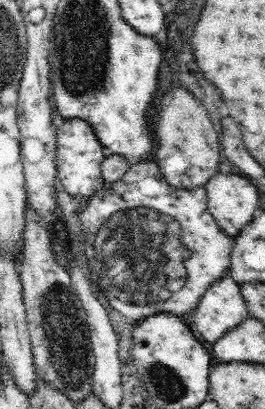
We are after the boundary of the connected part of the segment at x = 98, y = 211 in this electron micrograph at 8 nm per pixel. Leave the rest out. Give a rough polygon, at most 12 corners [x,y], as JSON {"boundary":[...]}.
{"boundary":[[130,165],[80,213],[92,280],[142,320],[195,312],[235,239],[205,187]]}

